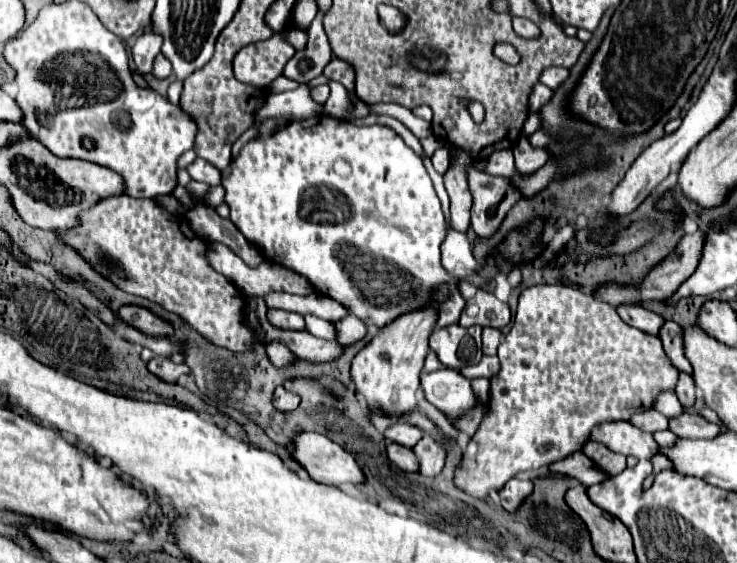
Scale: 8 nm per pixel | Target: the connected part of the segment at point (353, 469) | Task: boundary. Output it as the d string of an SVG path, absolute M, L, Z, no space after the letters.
M300 433L294 443L294 459L308 471L314 481L336 487L342 483L366 483L366 475L362 473L356 459L326 435Z

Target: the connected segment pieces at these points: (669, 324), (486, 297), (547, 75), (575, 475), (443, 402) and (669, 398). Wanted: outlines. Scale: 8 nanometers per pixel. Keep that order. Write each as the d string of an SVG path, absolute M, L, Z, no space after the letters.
M666 321L658 333L662 345L664 345L664 351L668 355L668 359L672 361L672 365L678 369L678 371L686 371L686 373L692 373L692 367L688 363L688 359L684 357L684 349L682 349L682 327L674 321Z
M476 291L474 297L466 301L466 309L462 311L460 325L462 327L496 327L502 329L510 323L510 307L508 303L496 299L494 293Z
M550 67L548 71L542 73L540 83L544 83L546 87L550 87L550 89L556 91L568 79L568 75L570 75L570 71L564 69L564 67Z
M572 453L566 459L562 459L558 463L552 463L550 471L552 473L568 475L568 477L580 481L584 487L590 487L594 483L604 483L610 477L608 473L604 473L602 469L598 469L594 465L594 461L588 459L584 453Z
M452 369L422 375L422 391L426 399L452 421L460 419L460 415L466 415L480 405L478 395L472 391L470 379Z
M664 391L664 393L660 393L658 399L654 401L654 409L660 411L660 413L662 413L664 417L668 417L668 419L672 419L672 417L684 413L684 407L680 405L678 397L676 397L672 391Z

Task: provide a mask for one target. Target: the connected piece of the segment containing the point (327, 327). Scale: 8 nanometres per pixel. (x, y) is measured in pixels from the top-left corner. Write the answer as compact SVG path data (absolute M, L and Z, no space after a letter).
M306 315L306 329L308 329L312 335L320 337L320 339L338 341L338 329L336 329L336 325L332 325L332 323L328 323L328 321L322 321L322 319L314 317L314 315Z

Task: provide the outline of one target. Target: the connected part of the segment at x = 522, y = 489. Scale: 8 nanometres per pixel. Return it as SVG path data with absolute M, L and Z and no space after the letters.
M510 479L502 489L500 489L500 499L502 499L502 507L506 511L516 511L516 507L520 507L520 503L532 493L532 481L528 479Z

